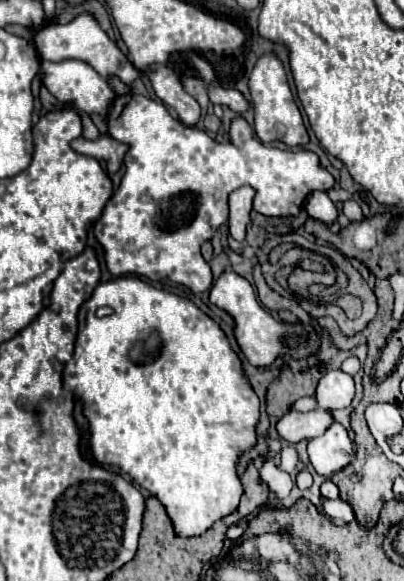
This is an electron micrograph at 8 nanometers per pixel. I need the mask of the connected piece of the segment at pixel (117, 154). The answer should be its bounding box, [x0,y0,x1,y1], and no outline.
[71,134,129,166]

